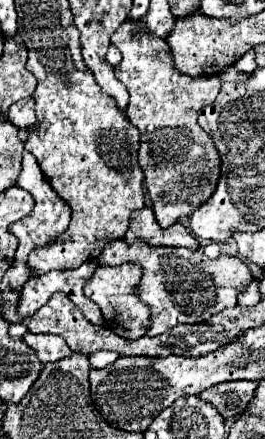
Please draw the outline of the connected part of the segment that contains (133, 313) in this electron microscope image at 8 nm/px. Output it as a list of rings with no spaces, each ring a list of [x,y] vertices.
[[[135,265],[97,267],[95,275],[85,285],[85,295],[101,307],[101,311],[107,319],[107,327],[113,329],[121,337],[141,337],[145,333],[145,329],[149,327],[149,313],[147,313],[149,309],[147,309],[147,305],[139,303],[139,299],[135,297],[135,291],[133,291],[139,277],[141,277],[141,267],[135,267]]]

